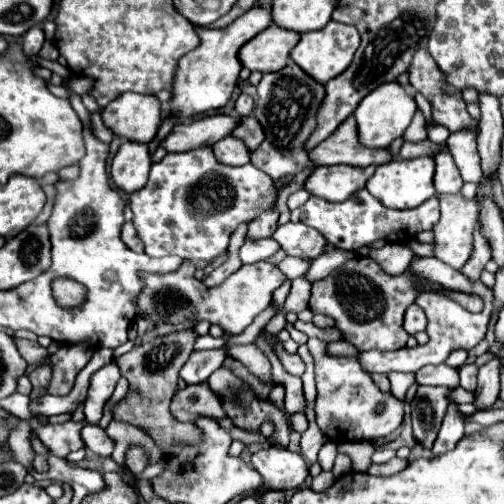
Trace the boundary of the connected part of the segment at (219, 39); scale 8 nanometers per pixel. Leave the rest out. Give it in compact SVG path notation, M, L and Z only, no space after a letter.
M254 4L250 10L246 10L226 28L204 28L194 24L196 34L200 36L200 44L192 52L184 54L178 62L174 88L172 88L174 98L170 104L172 114L186 120L198 112L222 108L230 100L238 74L242 70L242 64L238 60L238 50L268 26L272 26L272 10L270 6L260 6L260 4Z

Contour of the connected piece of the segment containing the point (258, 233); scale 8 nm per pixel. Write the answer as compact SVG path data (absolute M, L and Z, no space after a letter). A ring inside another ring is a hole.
M266 212L264 216L258 216L252 224L248 224L248 234L246 240L262 240L262 238L272 238L274 230L276 230L276 222L278 222L280 212Z

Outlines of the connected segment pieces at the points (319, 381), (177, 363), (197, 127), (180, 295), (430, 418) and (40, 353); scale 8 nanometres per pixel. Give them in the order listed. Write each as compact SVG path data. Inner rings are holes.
M318 338L308 340L308 350L314 358L316 372L316 424L324 432L326 438L336 442L346 440L374 440L386 438L396 428L400 428L404 420L404 404L392 394L384 394L378 390L368 372L360 368L356 358L332 358L326 354L326 342ZM386 402L386 410L378 410L378 404Z
M190 330L158 336L150 342L142 342L140 346L134 346L130 352L122 354L116 358L116 364L122 370L122 376L128 380L128 394L112 408L112 418L114 420L124 420L147 433L163 456L168 456L172 443L182 442L182 444L198 444L202 440L202 431L192 423L176 422L168 406L172 396L176 394L178 378L180 378L180 368L186 364L188 356L194 350L198 334Z
M206 116L200 120L186 120L178 122L172 132L160 142L160 146L166 152L188 152L192 148L200 148L204 144L212 146L224 136L232 134L232 128L236 128L238 118L234 116Z
M264 260L244 264L238 272L228 276L226 282L216 288L204 288L204 284L194 278L194 272L194 264L184 264L184 268L164 276L144 276L146 286L136 300L138 310L144 312L156 326L162 322L180 324L186 320L208 320L210 324L222 326L224 332L242 334L244 328L250 326L252 320L270 306L272 292L286 282L286 276L280 272L280 268Z
M418 386L414 400L410 402L412 412L412 428L416 440L424 448L432 448L436 440L436 432L440 430L440 420L444 418L444 408L448 400L456 402L472 402L476 396L466 392L464 388L450 390L446 386Z
M14 338L14 342L16 342L16 348L18 348L20 356L22 356L28 364L42 364L42 362L48 358L46 348L42 348L38 342L20 340L20 338Z

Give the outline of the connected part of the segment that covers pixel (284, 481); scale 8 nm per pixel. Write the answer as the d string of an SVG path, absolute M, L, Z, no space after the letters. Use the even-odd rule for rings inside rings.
M278 446L254 452L250 464L264 476L264 480L268 480L268 484L272 484L272 490L298 488L308 476L304 458Z

